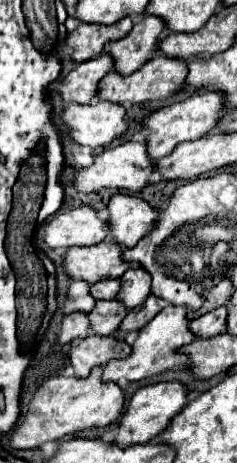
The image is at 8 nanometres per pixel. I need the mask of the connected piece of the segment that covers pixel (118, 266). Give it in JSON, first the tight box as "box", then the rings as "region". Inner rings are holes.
{"box":[65,239,141,283],"region":[[[105,239],[89,247],[71,247],[65,253],[65,271],[69,277],[85,279],[87,283],[97,283],[111,277],[121,277],[127,269],[137,269],[141,265],[121,261],[121,245]]]}

